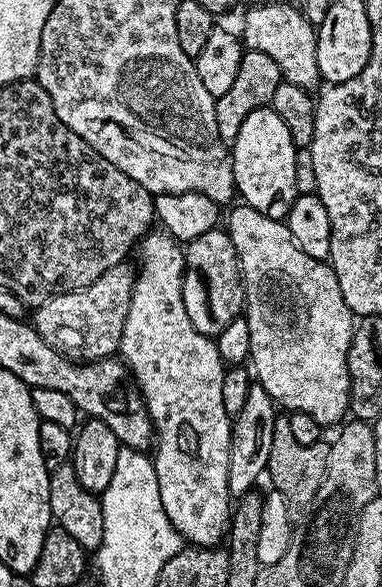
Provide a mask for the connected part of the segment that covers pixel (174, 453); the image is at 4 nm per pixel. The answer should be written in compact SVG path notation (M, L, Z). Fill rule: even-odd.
M150 232L141 239L140 250L141 266L133 286L126 323L123 324L119 358L141 391L149 420L153 423L157 451L152 451L151 457L163 512L167 512L167 520L171 520L188 545L213 548L220 543L217 542L220 538L222 541L226 537L231 513L227 472L233 427L230 414L223 408L223 376L227 367L221 361L216 341L200 334L187 317L187 308L183 308L184 249L170 234Z

